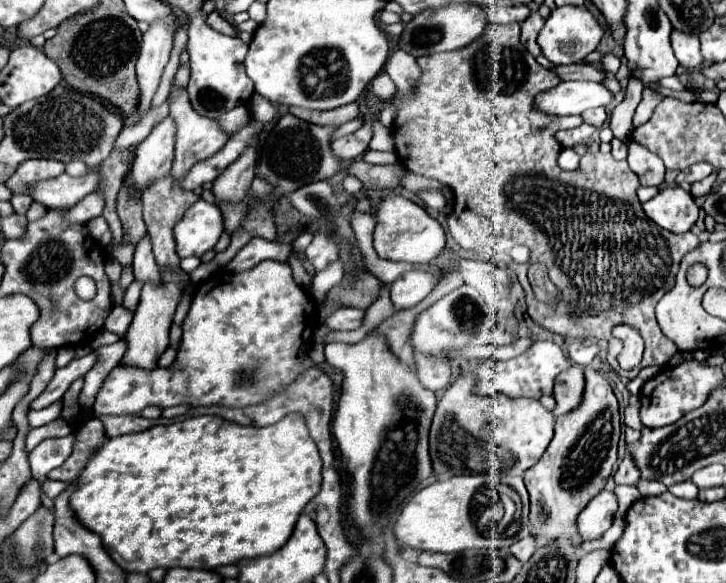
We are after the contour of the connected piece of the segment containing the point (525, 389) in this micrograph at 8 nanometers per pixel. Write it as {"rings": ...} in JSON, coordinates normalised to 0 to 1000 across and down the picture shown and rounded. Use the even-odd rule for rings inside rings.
{"rings":[[[736,587],[727,604],[722,604],[713,614],[705,614],[700,621],[689,617],[661,617],[661,624],[653,631],[656,648],[656,676],[683,676],[691,672],[702,683],[744,683],[747,676],[760,676],[763,648],[766,642],[777,638],[782,628],[788,628],[785,614],[777,607],[777,600],[763,587]]]}

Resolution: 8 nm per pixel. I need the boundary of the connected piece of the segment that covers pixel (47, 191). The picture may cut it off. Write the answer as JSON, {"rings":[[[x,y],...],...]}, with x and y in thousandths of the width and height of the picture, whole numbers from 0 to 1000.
{"rings":[[[135,288],[127,292],[124,298],[113,302],[113,305],[102,305],[94,298],[83,298],[77,305],[69,309],[55,309],[41,322],[41,336],[44,343],[61,350],[61,353],[72,353],[72,357],[96,357],[102,350],[107,350],[116,336],[121,336],[124,329],[132,326],[138,312],[135,302]]]}

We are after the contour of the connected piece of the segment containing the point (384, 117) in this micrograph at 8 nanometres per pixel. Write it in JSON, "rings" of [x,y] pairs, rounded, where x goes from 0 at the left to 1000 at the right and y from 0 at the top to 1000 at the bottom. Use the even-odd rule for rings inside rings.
{"rings":[[[537,172],[532,178],[532,185],[523,192],[521,206],[532,216],[532,220],[540,220],[540,209],[543,209],[543,199],[545,199],[545,172]]]}

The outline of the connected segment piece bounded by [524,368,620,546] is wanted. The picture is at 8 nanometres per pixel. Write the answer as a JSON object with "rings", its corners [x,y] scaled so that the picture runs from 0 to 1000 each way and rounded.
{"rings":[[[804,631],[804,676],[796,700],[766,717],[763,751],[738,799],[722,810],[722,827],[730,844],[730,895],[733,913],[744,923],[785,919],[799,937],[793,916],[793,882],[835,834],[848,792],[854,755],[851,686],[840,655],[818,631]]]}

